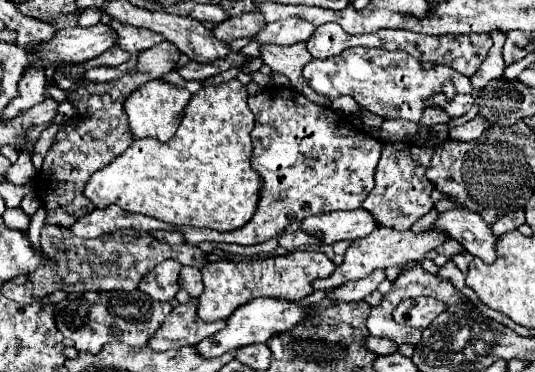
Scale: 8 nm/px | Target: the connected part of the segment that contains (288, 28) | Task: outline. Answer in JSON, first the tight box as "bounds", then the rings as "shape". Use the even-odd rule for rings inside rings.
{"bounds":[232,18,314,50],"shape":[[[286,18],[280,22],[266,24],[256,36],[250,38],[240,38],[232,46],[236,50],[244,48],[248,42],[258,42],[258,44],[276,44],[276,46],[292,46],[298,42],[306,42],[314,32],[314,26],[310,22],[304,22],[300,18]]]}

